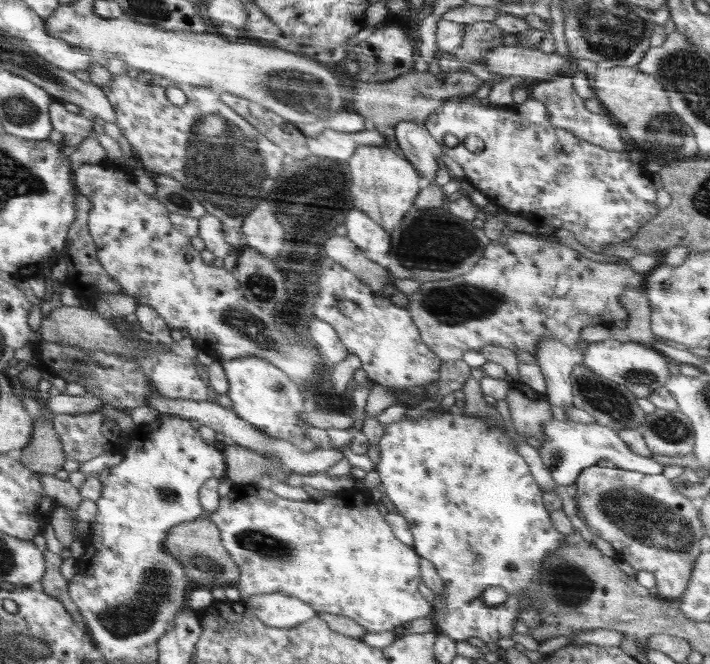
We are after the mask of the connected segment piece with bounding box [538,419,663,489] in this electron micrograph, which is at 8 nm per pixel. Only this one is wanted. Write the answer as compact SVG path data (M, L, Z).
M548 420L544 422L542 434L545 439L540 444L538 456L544 468L550 471L556 484L562 484L570 489L580 472L584 468L596 465L598 460L607 460L611 466L644 474L659 475L663 470L662 464L654 461L653 458L632 452L616 431L598 424L580 424L572 420Z

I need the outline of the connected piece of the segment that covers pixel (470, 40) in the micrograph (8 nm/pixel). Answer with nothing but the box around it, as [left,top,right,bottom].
[453,22,503,71]

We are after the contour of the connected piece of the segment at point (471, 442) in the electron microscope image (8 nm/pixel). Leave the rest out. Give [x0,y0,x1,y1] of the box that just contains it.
[376,410,565,644]

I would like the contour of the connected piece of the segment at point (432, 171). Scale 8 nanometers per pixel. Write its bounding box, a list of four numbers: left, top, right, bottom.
[395,121,441,184]

